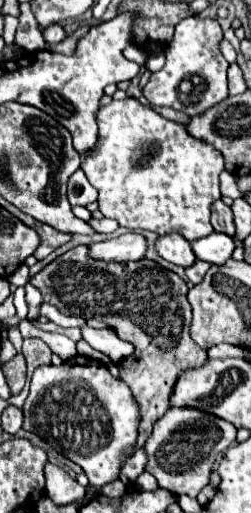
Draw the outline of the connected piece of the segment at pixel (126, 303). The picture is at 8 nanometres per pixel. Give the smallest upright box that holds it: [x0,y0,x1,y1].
[30,246,208,454]

